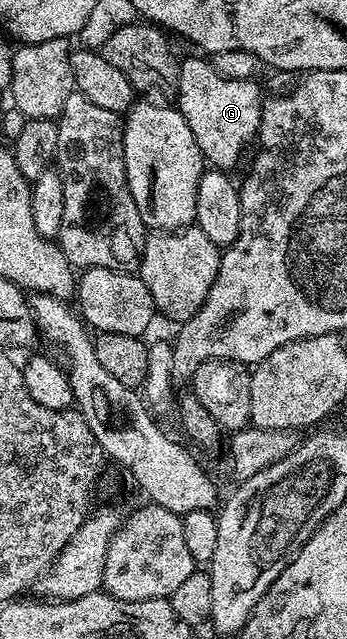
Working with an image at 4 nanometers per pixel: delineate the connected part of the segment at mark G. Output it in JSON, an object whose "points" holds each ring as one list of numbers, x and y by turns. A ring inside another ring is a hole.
{"points":[[207,57,188,58,180,62,180,75,176,85,178,109,180,114,190,124,190,132,194,132,194,140,198,140,198,148,202,152,205,163,209,167,225,172,231,171,231,166,236,166,240,162,240,157,244,154,244,149,248,146,248,141,257,137,260,128,260,86,256,80,230,80,222,76,212,66]]}

